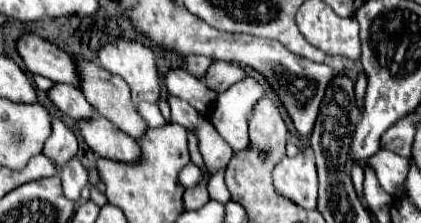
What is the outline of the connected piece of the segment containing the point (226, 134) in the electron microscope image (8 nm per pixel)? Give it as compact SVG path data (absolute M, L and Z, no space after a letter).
M246 76L245 84L237 83L237 87L217 97L209 121L213 123L217 133L229 143L231 149L241 151L249 145L247 121L253 111L253 105L261 97L263 97L261 85L250 76Z

